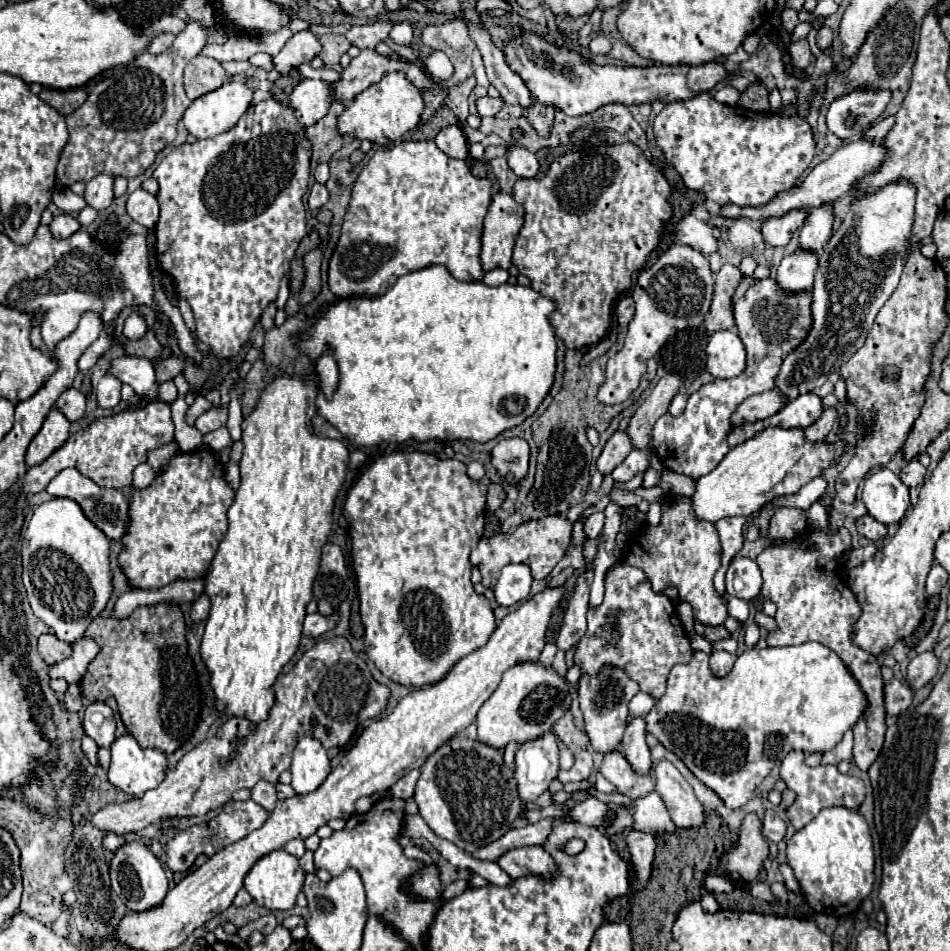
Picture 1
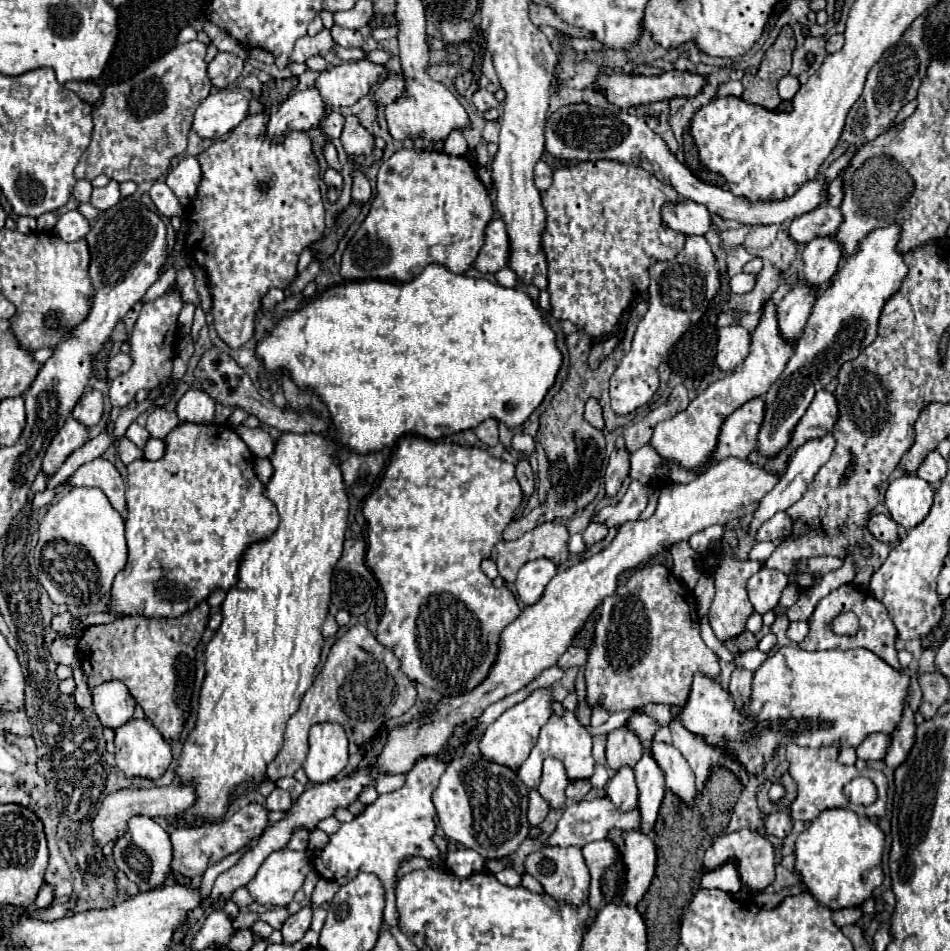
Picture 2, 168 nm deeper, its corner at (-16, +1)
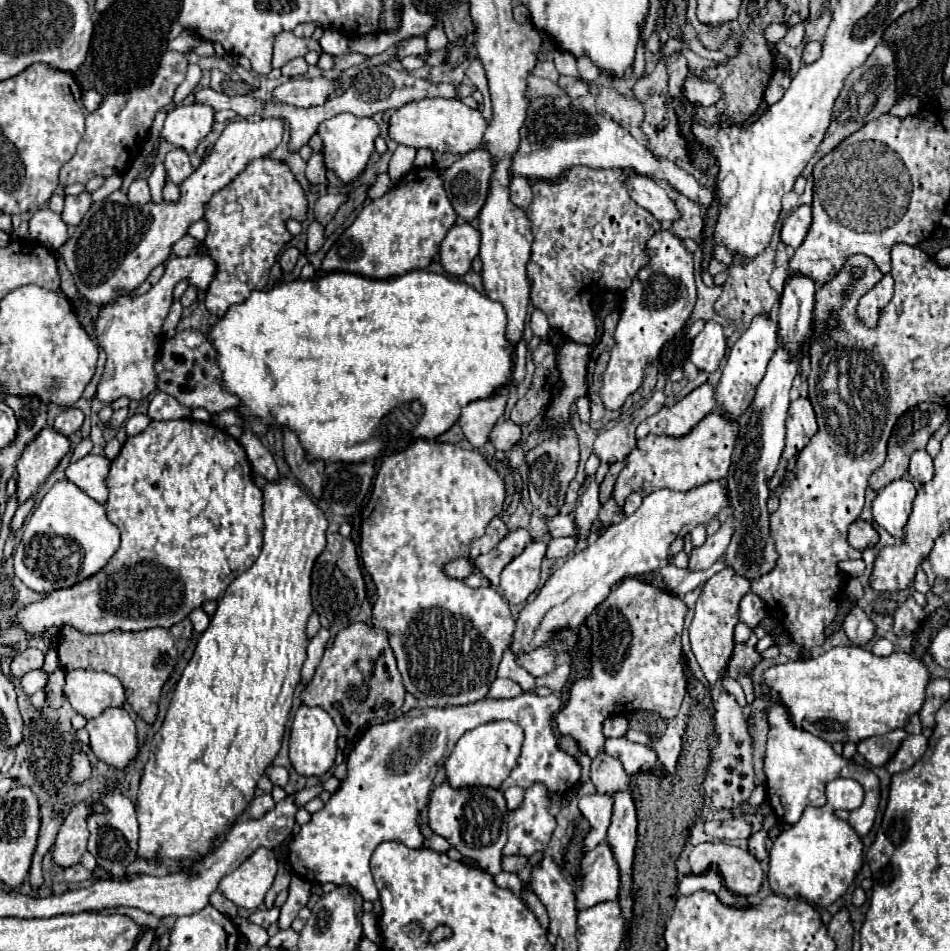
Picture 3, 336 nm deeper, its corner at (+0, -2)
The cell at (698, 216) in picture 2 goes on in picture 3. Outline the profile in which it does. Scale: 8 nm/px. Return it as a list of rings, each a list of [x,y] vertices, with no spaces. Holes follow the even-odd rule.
[[[632,174],[628,176],[628,192],[632,200],[646,208],[658,222],[676,222],[680,218],[674,200],[660,184],[656,184],[656,180]]]

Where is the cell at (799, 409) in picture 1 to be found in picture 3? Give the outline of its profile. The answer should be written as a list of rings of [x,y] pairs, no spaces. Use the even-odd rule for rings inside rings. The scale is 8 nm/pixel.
[[[808,398],[792,400],[790,410],[788,410],[788,422],[786,422],[786,446],[784,446],[780,464],[768,482],[770,490],[776,490],[776,486],[780,486],[786,464],[810,442],[814,432],[816,432],[816,416],[814,416],[810,400]]]

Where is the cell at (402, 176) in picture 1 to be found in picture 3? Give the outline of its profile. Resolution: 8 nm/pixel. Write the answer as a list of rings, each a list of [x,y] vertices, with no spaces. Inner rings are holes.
[[[414,168],[412,172],[416,174],[402,178],[382,198],[372,200],[368,206],[362,208],[352,226],[346,228],[344,234],[328,250],[322,262],[322,272],[352,272],[366,278],[396,278],[410,270],[428,268],[438,258],[440,244],[446,238],[448,230],[456,224],[458,214],[454,212],[452,202],[448,200],[448,194],[444,190],[444,182],[436,170]]]

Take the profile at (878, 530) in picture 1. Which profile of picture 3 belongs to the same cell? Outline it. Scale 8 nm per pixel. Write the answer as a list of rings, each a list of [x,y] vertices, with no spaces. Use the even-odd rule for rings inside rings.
[[[858,518],[856,522],[850,524],[848,542],[850,542],[850,546],[854,546],[858,550],[874,548],[878,544],[878,532],[870,522],[864,522],[864,520]]]

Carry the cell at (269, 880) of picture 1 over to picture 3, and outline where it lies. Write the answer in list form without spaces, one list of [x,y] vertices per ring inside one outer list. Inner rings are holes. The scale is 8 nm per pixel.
[[[258,848],[240,868],[224,876],[220,892],[236,906],[256,910],[264,904],[266,892],[272,888],[278,874],[278,860],[272,850]]]

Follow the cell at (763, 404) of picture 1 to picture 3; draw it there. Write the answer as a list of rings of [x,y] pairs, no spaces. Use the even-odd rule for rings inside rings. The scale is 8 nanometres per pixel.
[[[722,410],[708,414],[692,434],[684,438],[664,438],[664,436],[646,436],[636,440],[636,448],[628,454],[626,466],[616,478],[616,486],[612,498],[618,506],[624,506],[628,494],[638,492],[640,496],[648,496],[654,490],[670,488],[670,490],[690,490],[710,480],[726,478],[732,464],[732,450],[738,438],[738,424],[730,420]]]

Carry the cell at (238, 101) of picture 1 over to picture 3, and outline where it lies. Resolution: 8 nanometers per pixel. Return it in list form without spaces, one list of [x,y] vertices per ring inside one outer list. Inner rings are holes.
[[[198,102],[178,106],[172,112],[168,112],[162,128],[162,138],[178,148],[184,148],[190,154],[192,167],[196,170],[201,163],[201,158],[195,152],[196,146],[212,130],[212,124],[214,124],[212,106]]]

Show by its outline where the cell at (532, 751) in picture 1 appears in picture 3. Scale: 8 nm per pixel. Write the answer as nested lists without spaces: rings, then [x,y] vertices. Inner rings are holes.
[[[536,782],[526,790],[520,810],[510,812],[508,820],[508,844],[502,854],[530,856],[538,850],[544,850],[554,828],[556,820],[550,814],[550,792],[542,782]]]

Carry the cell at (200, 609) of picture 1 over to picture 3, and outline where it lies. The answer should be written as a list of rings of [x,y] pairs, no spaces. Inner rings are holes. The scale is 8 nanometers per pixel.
[[[196,608],[190,612],[190,620],[192,620],[192,626],[196,632],[204,632],[206,626],[208,626],[208,614],[202,610],[202,608]]]

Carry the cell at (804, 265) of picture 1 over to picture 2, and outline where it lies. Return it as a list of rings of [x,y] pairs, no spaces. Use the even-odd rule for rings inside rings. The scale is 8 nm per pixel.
[[[796,281],[790,293],[778,303],[776,307],[776,319],[780,335],[786,343],[798,341],[806,327],[806,319],[812,311],[812,305],[816,301],[816,291],[808,287],[804,281]]]

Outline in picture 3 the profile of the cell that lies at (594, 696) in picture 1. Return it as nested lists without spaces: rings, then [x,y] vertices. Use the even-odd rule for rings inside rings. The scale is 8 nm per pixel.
[[[604,750],[598,752],[598,756],[592,760],[592,770],[590,770],[592,782],[596,786],[596,792],[600,794],[616,794],[616,790],[626,790],[628,788],[628,774],[622,768],[622,762]]]

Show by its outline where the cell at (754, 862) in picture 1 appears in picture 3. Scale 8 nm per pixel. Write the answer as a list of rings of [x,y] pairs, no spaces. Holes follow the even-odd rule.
[[[704,842],[694,846],[688,862],[694,874],[702,874],[710,866],[716,866],[718,872],[722,872],[726,888],[740,896],[756,894],[764,876],[760,862],[748,850],[726,842]]]

